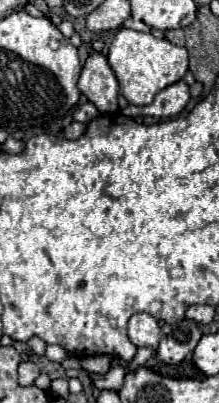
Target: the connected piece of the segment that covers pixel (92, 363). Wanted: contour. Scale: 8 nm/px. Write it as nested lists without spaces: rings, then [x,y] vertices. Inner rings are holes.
[[[90,356],[90,358],[82,358],[82,368],[84,370],[92,370],[92,372],[108,372],[110,370],[110,360],[112,356]]]

